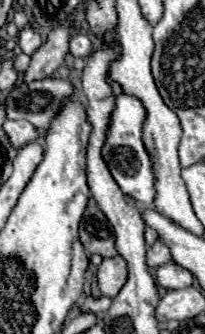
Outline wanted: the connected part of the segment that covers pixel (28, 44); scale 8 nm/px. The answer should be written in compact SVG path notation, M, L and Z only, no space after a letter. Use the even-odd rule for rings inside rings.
M24 27L20 37L18 37L18 45L26 55L32 55L40 45L42 45L42 37L38 31L34 31L32 27Z

